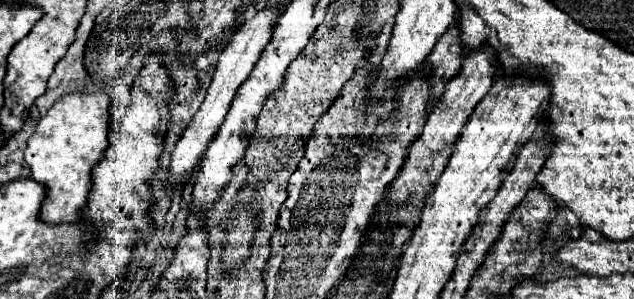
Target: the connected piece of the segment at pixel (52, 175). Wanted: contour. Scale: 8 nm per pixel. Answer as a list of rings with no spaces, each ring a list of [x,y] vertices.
[[[65,93],[65,97],[61,97],[61,101],[57,101],[37,123],[37,129],[29,137],[29,145],[25,149],[25,161],[31,167],[31,177],[47,187],[47,197],[41,207],[41,219],[45,223],[59,225],[81,221],[81,211],[87,205],[87,195],[91,191],[91,169],[109,147],[109,123],[111,99],[107,93]]]

